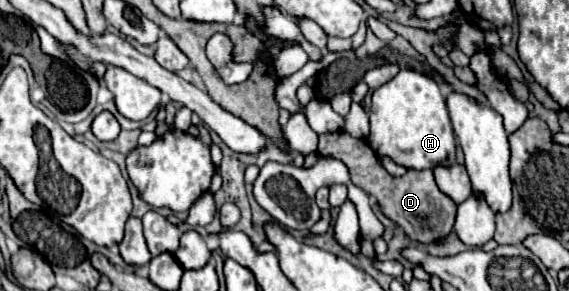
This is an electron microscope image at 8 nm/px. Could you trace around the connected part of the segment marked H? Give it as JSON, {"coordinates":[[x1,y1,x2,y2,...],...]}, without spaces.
{"coordinates":[[402,68,390,82,376,88,370,106,368,144,378,156,388,156,396,164,412,170,432,170,438,164,454,164,456,140,452,134,452,122,446,110,446,102,438,84,426,74]]}

